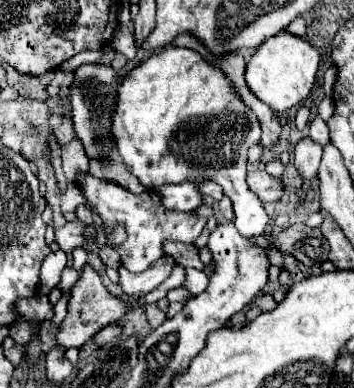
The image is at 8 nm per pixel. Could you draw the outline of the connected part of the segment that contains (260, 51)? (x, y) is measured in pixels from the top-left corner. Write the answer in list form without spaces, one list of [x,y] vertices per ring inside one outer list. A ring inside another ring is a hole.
[[[282,31],[278,35],[268,37],[254,51],[254,55],[246,65],[246,83],[260,101],[264,101],[276,113],[282,113],[282,111],[288,111],[290,107],[296,107],[302,99],[308,97],[314,85],[318,63],[320,63],[320,55],[306,39],[292,35],[288,31]]]

